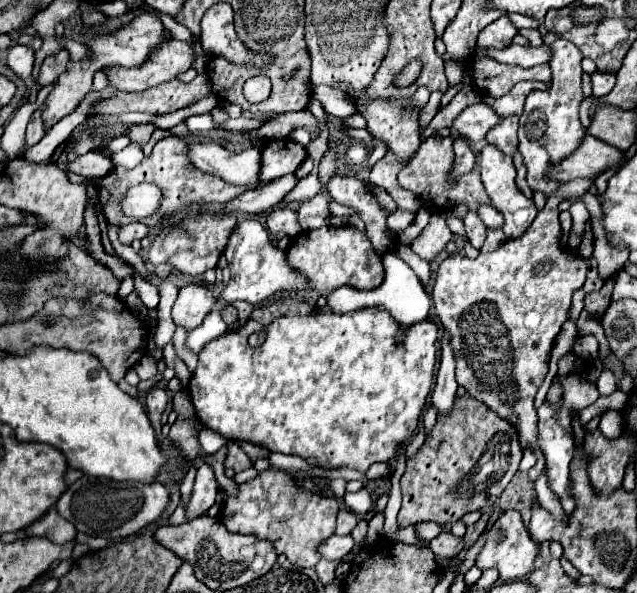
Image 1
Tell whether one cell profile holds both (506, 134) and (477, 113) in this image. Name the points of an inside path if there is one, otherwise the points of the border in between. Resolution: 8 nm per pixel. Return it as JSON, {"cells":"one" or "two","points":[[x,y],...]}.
{"cells":"two","points":[[484,144],[484,138],[486,137],[486,134],[496,124],[498,124],[501,118]]}

